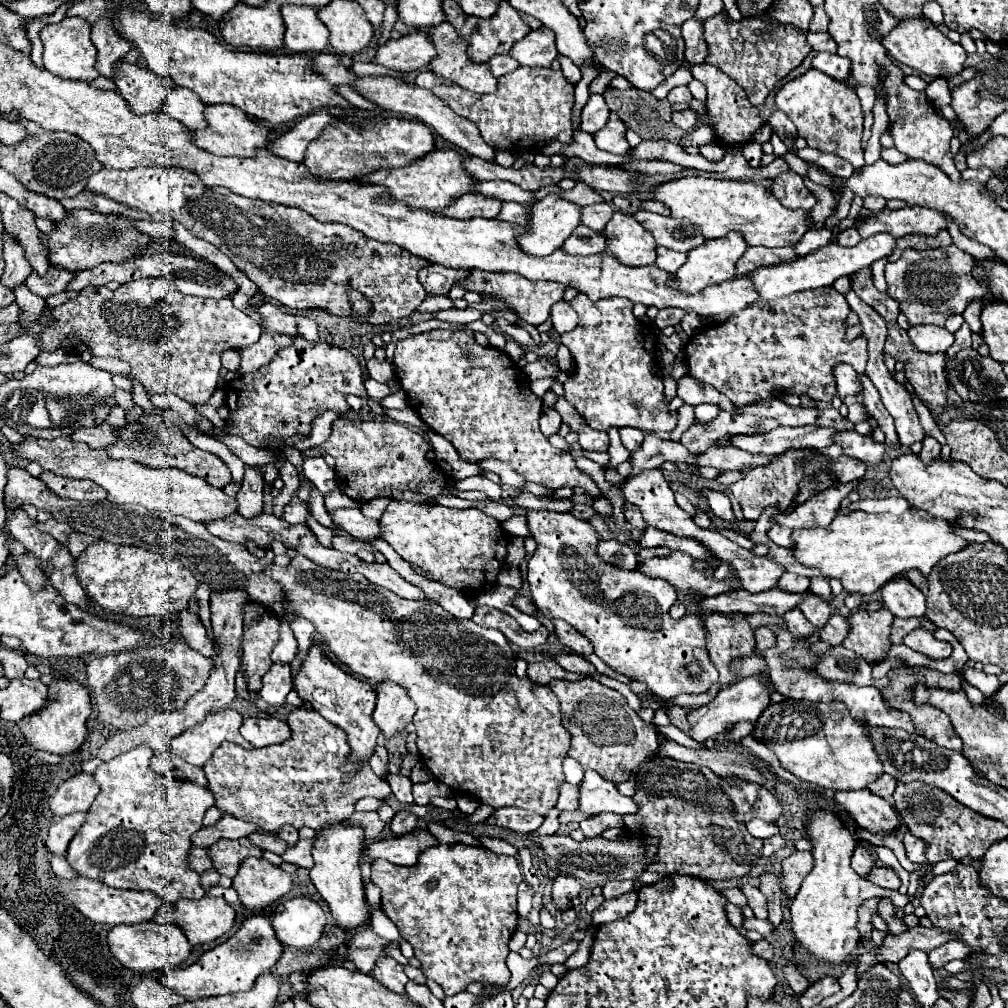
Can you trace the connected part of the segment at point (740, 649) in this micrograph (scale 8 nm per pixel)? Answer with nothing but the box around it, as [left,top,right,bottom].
[704,612,754,686]

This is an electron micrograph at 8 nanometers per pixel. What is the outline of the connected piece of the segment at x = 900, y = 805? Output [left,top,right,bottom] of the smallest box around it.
[894,782,994,864]

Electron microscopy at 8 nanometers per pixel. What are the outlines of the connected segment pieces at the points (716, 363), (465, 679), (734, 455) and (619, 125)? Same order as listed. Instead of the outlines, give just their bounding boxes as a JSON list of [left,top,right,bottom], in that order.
[[686,288,868,410],[264,556,570,816],[698,446,772,470],[594,114,630,154]]

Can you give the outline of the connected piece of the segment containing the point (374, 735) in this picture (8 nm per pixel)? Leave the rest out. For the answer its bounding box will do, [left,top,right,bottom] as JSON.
[294,644,380,772]

